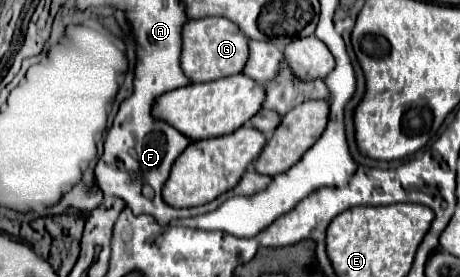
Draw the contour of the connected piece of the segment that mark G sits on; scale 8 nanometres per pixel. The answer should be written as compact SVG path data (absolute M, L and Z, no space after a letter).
M205 17L191 19L183 29L183 53L181 67L191 81L217 81L223 77L231 77L243 71L245 61L249 57L249 39L233 21L225 17Z

